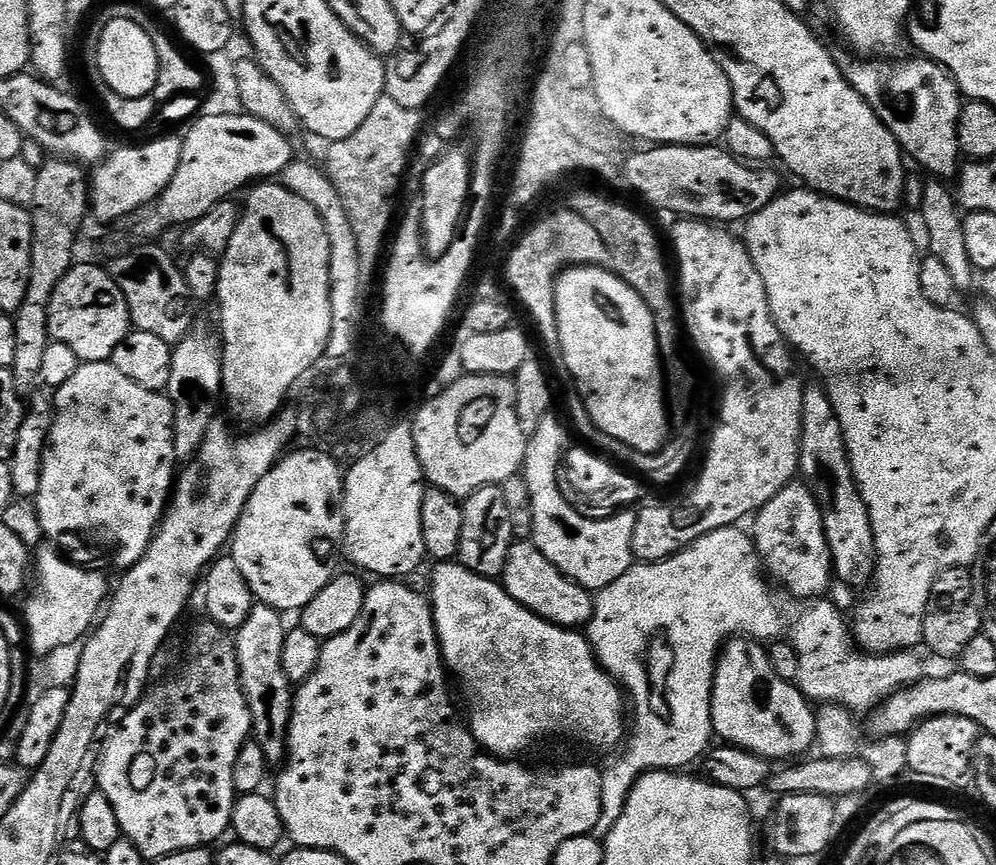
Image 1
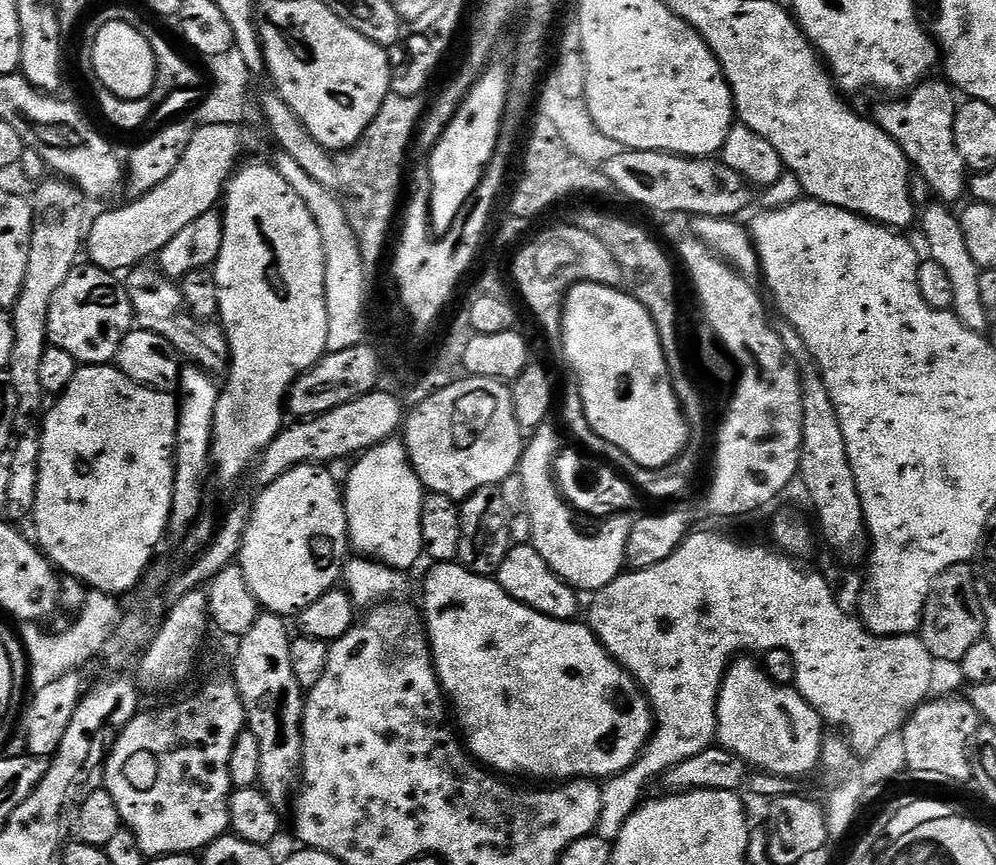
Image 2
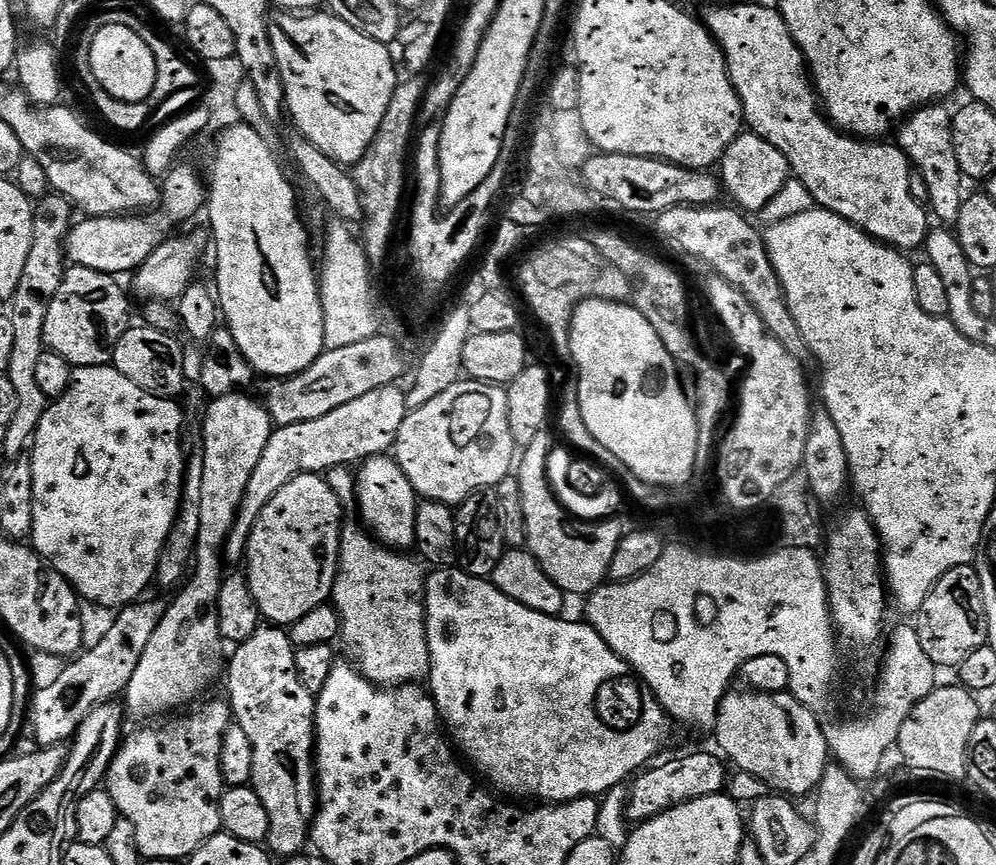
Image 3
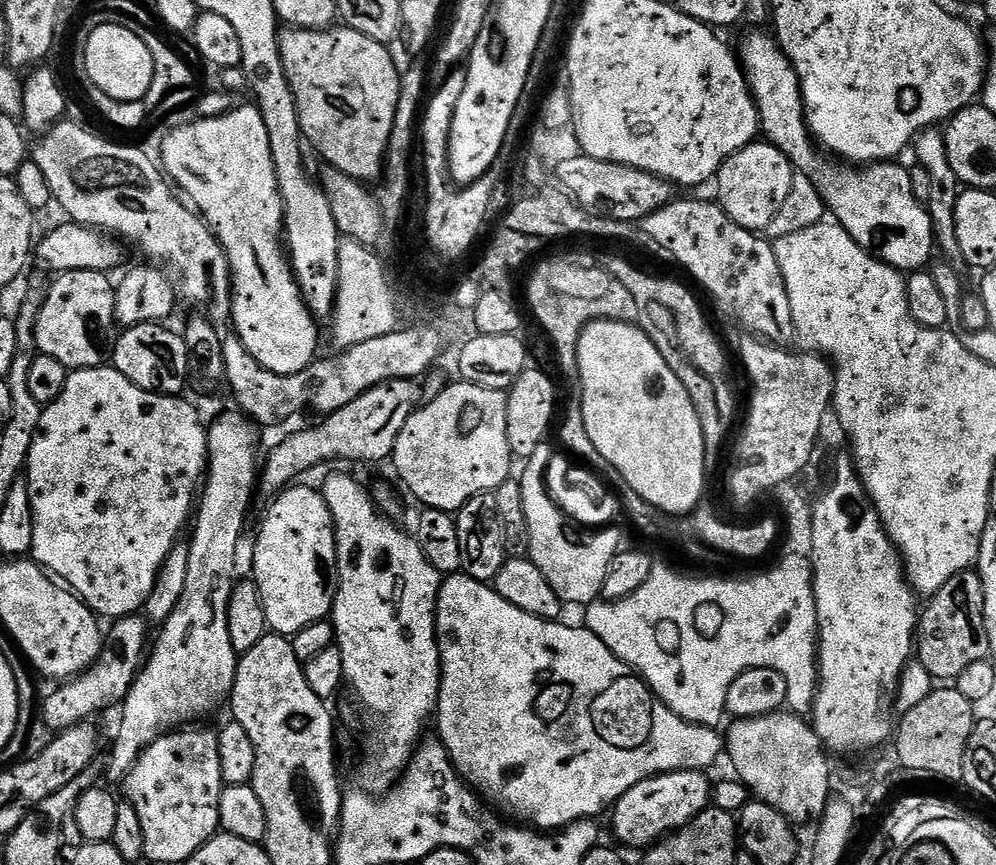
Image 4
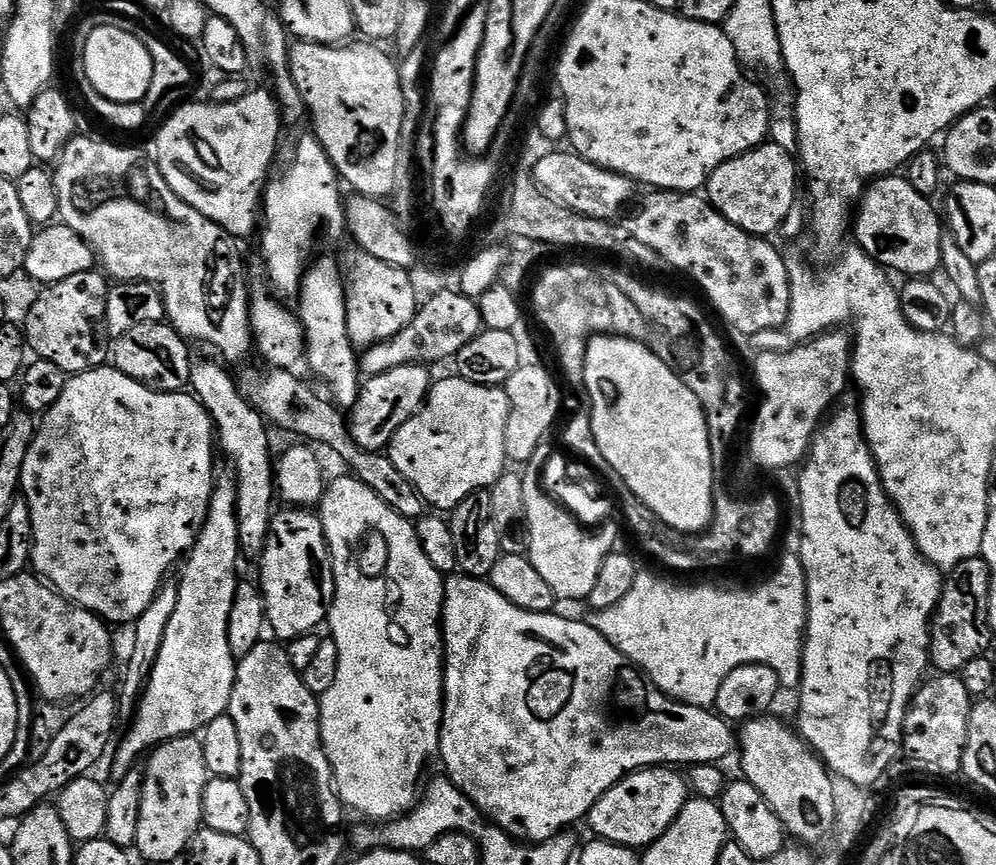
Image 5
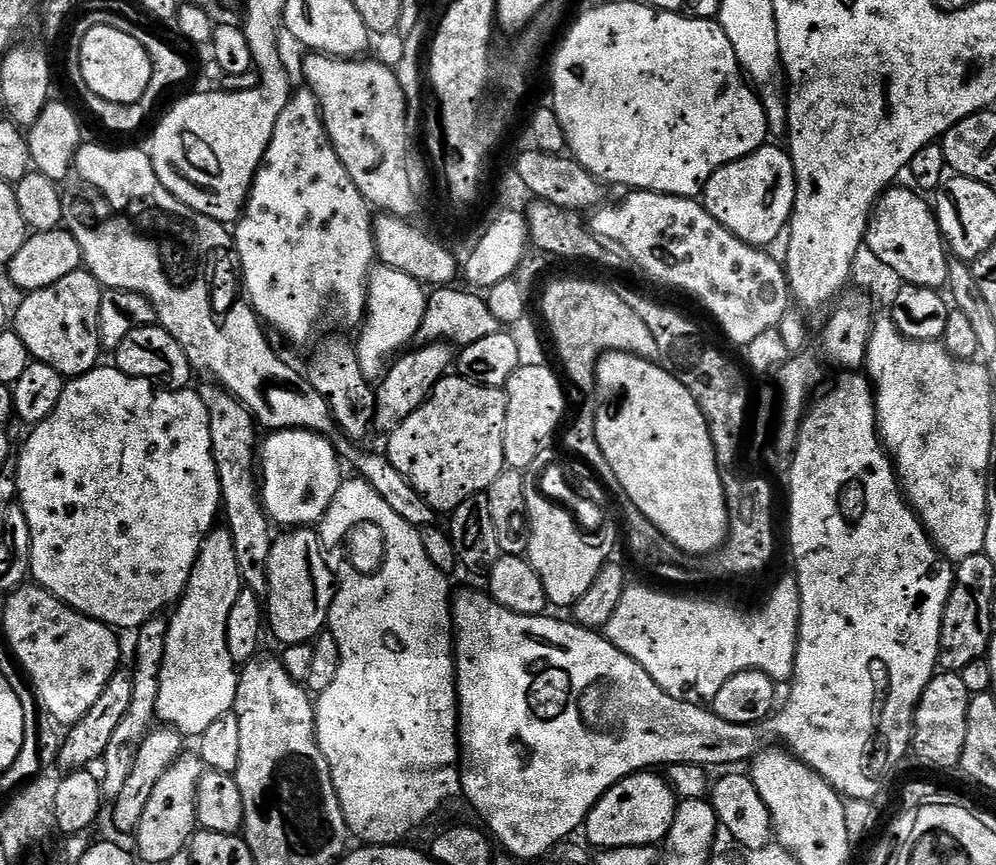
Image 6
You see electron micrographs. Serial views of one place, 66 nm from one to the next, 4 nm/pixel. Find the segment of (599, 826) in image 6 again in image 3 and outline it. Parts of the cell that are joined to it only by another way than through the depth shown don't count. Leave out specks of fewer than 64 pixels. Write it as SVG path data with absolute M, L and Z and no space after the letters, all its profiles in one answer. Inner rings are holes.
M715 751L712 752L692 752L689 756L680 756L677 760L666 761L665 764L657 763L655 766L645 767L628 788L628 820L652 820L666 810L677 808L679 804L703 796L721 795L727 789L730 772L725 761Z

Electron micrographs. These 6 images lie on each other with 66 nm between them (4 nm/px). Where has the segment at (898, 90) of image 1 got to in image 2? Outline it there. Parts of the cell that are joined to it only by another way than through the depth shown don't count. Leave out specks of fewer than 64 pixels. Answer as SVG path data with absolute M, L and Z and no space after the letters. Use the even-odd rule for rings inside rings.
M929 78L923 84L916 85L903 98L892 98L889 104L878 105L874 119L886 135L898 142L909 165L920 172L926 182L930 182L933 197L941 204L956 206L969 191L970 169L962 162L954 142L954 118L958 100L952 97L953 89L943 79L936 79Z

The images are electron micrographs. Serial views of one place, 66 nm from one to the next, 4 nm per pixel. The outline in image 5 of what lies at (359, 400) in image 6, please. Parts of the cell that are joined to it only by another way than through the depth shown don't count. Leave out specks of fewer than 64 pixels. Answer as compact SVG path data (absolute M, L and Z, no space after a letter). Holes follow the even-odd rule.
M318 256L309 263L298 293L299 300L298 319L305 332L306 364L328 384L333 403L342 410L351 410L360 397L362 372L359 353L349 336L346 280L334 257Z

